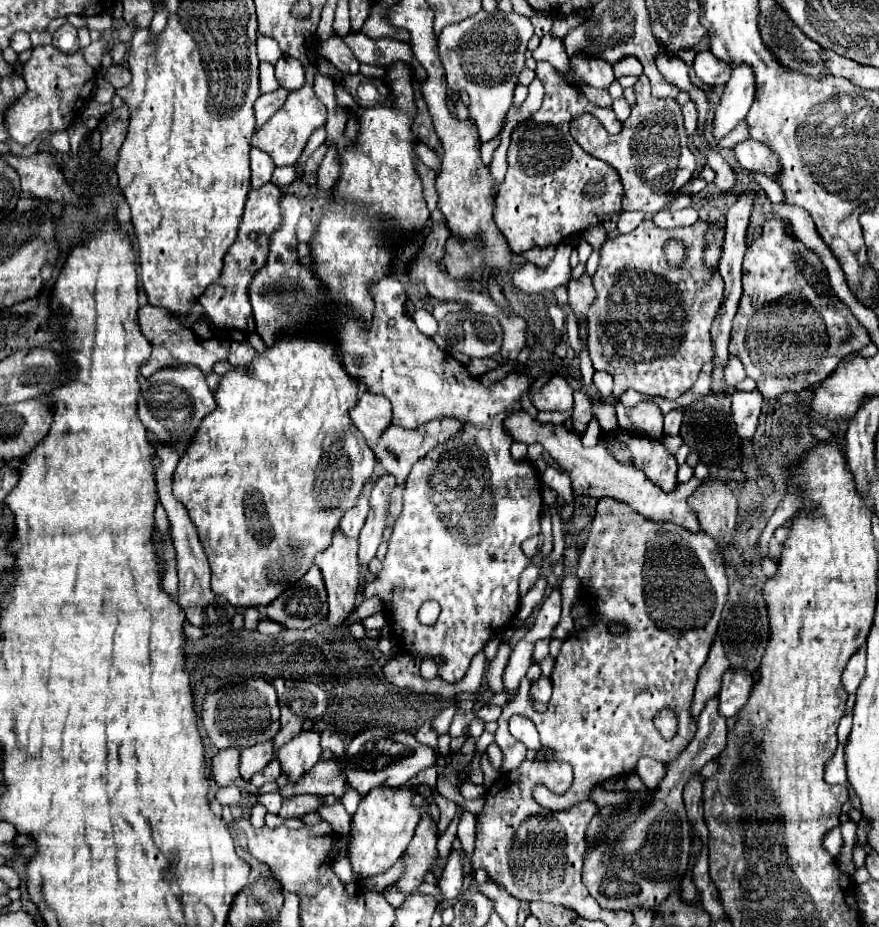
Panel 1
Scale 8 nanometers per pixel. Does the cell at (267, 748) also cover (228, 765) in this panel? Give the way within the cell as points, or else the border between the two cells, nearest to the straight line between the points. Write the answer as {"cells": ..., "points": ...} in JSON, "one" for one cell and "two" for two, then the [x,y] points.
{"cells":"two","points":[[241,750],[239,774],[242,776],[242,779],[244,779],[244,781],[251,781]]}

